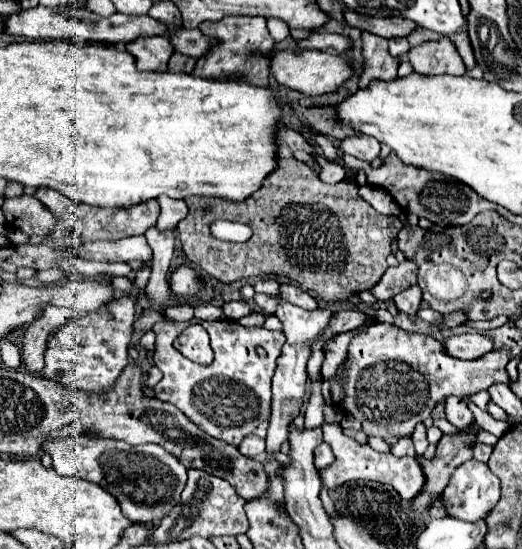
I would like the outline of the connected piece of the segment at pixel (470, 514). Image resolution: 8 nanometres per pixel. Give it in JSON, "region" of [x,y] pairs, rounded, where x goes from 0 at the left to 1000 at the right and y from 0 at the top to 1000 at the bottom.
{"region":[[[900,836],[870,854],[847,905],[851,905],[851,920],[862,942],[874,942],[885,949],[916,949],[916,945],[927,945],[950,923],[958,909],[958,876],[931,843]]]}

